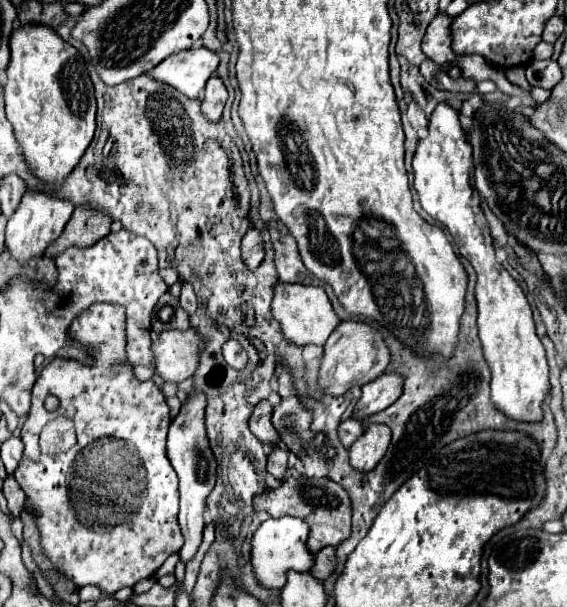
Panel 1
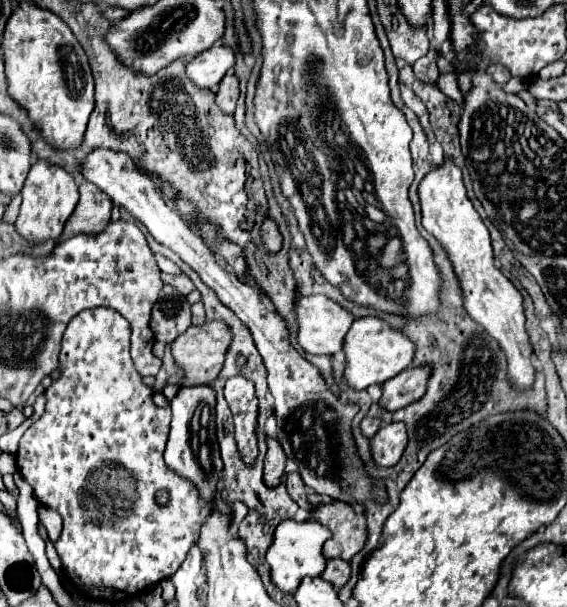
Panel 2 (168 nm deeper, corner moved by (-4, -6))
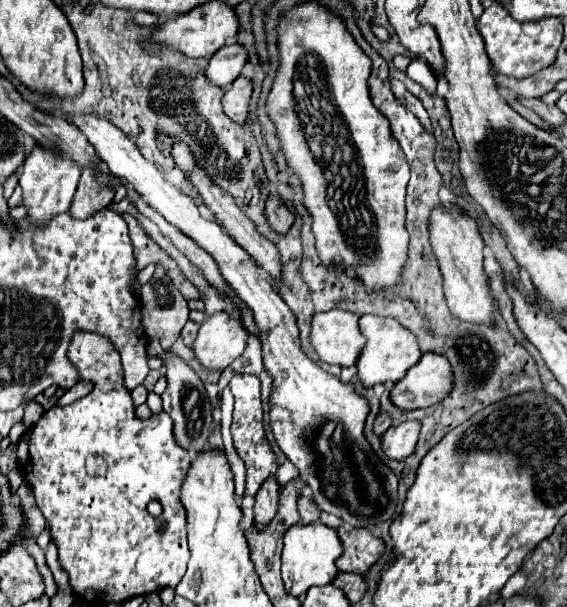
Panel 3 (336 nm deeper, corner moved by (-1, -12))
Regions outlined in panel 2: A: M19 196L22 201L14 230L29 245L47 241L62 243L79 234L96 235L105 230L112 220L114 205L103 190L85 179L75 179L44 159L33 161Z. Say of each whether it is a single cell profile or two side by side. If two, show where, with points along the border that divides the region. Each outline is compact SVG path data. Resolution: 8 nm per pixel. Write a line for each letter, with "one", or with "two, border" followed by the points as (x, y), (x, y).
A: two, border (79, 180), (77, 183), (78, 200), (65, 222), (57, 241)

